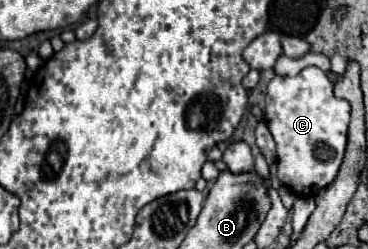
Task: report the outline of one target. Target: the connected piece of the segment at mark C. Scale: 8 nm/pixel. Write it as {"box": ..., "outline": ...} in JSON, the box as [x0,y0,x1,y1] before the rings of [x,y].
{"box":[265,66,349,197],"outline":[[[307,66],[293,78],[275,76],[265,102],[265,124],[277,144],[277,178],[295,194],[314,197],[339,172],[347,146],[349,104],[333,96],[329,76],[317,66]]]}

